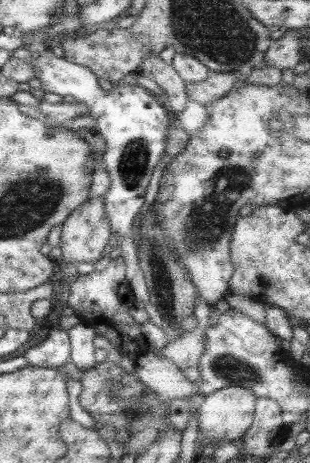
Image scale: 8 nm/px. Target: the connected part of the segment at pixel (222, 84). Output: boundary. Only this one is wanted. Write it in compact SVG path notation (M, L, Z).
M214 72L212 76L200 82L184 82L184 91L188 99L205 106L214 99L222 98L238 79L240 79L240 72Z

